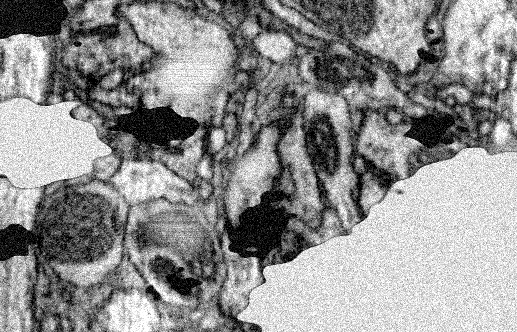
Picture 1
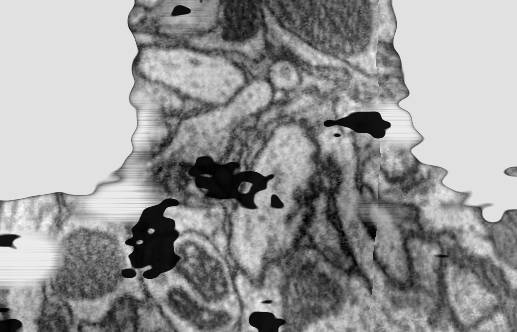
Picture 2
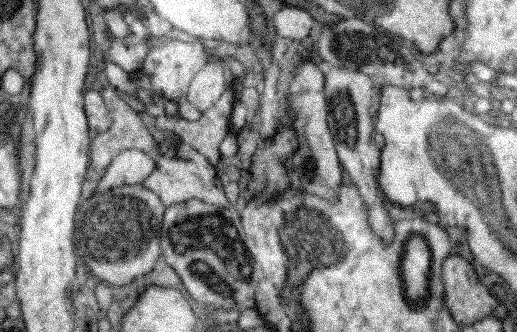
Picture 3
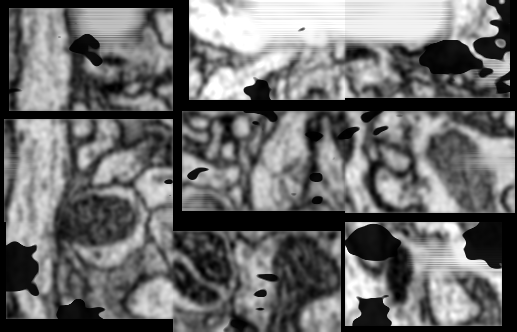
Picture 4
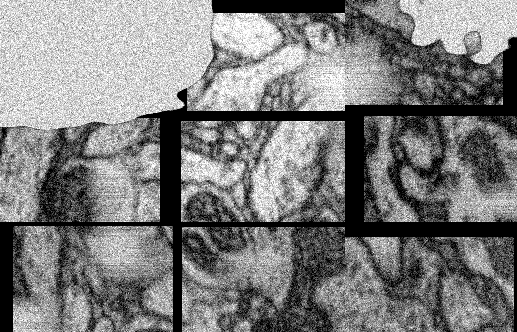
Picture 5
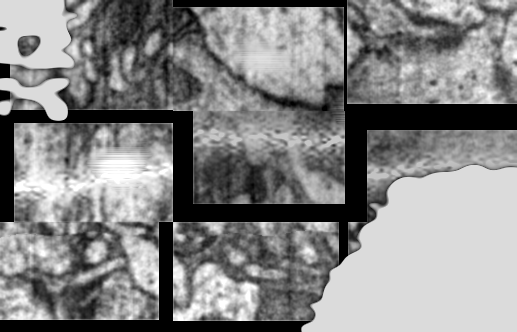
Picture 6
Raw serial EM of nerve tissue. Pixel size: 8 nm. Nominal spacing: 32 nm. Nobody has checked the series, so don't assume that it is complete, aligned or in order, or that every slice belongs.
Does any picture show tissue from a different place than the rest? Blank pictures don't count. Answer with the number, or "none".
6

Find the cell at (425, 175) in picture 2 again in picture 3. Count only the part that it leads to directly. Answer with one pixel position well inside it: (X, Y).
(434, 151)

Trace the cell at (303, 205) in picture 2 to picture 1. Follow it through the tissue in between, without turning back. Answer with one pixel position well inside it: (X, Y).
(251, 195)

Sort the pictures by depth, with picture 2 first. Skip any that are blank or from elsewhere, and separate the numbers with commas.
2, 5, 4, 1, 3

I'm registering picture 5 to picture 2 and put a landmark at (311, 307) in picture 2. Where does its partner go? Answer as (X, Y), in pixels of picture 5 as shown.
(324, 265)

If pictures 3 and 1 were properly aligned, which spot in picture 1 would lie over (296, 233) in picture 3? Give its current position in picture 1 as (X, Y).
(276, 254)

